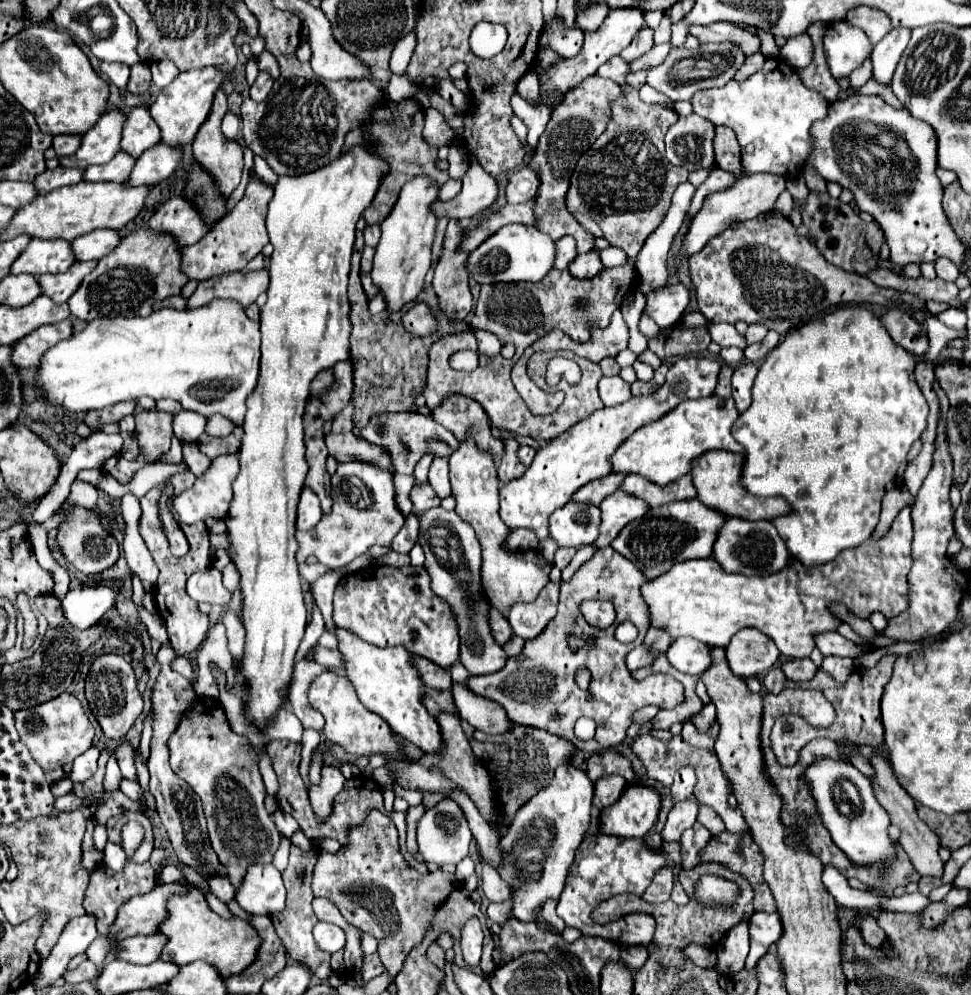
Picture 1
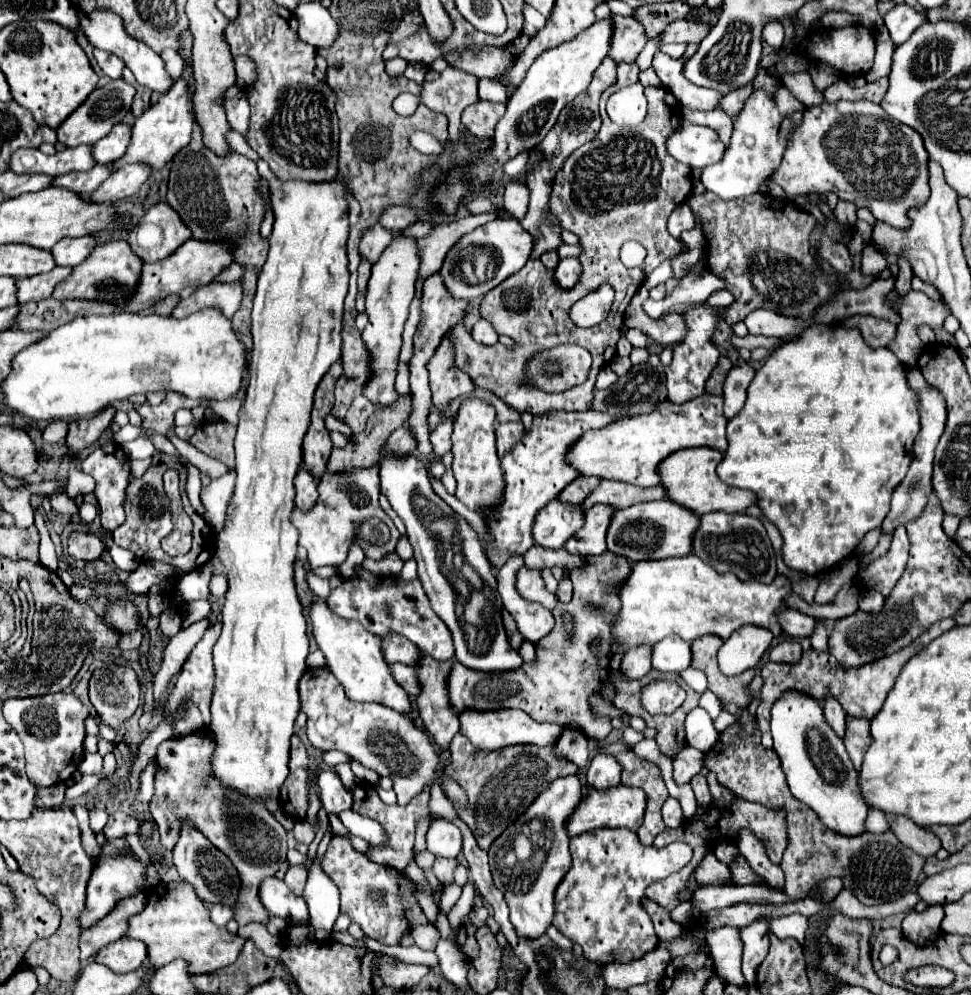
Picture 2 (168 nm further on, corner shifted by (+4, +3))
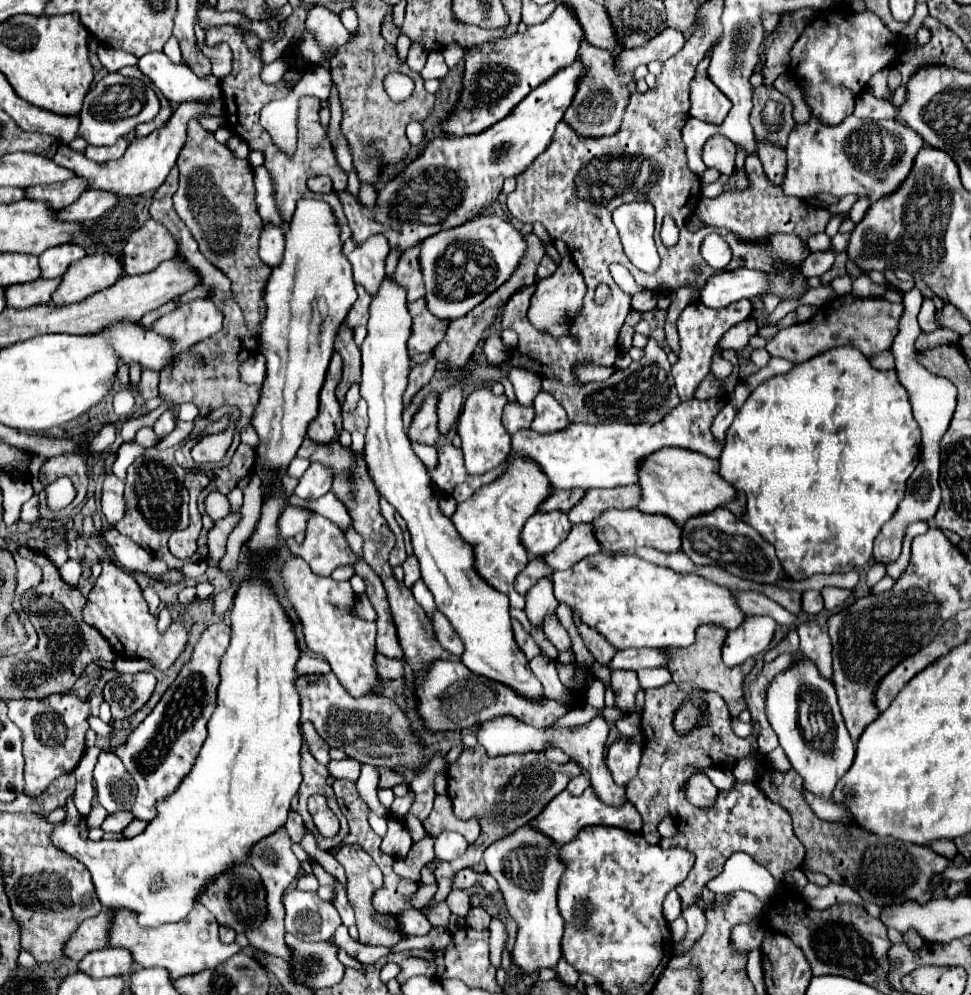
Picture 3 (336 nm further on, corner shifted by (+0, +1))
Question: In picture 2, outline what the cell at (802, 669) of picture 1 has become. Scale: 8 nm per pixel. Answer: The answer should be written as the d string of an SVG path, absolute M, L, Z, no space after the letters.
M783 640L777 646L773 646L769 652L769 658L773 662L795 664L795 660L799 660L799 656L801 656L801 644L797 640Z

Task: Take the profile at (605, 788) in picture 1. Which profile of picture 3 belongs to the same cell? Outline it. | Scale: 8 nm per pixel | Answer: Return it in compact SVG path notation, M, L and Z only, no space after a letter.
M617 740L607 750L605 762L607 762L607 768L611 770L611 776L617 786L625 786L637 774L641 746L633 744L633 742L629 744L629 742L631 740Z

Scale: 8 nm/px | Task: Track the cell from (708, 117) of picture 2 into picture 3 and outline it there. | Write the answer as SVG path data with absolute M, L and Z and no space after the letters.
M703 58L697 66L695 78L691 80L691 108L689 114L693 118L699 118L707 124L719 126L723 118L731 110L731 102L713 86L713 82L707 78L707 66L709 58Z

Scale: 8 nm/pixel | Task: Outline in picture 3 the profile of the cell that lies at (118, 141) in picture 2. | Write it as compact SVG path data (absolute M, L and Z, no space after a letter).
M119 138L115 142L115 146L103 146L103 148L97 148L97 146L87 146L85 150L85 156L93 162L109 162L109 160L117 160L123 156L123 152L127 150L127 140L125 138Z

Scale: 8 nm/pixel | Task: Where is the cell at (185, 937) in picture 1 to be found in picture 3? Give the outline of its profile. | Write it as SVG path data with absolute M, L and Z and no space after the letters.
M195 904L191 914L183 918L181 922L163 924L157 928L143 928L135 922L135 914L131 910L115 910L113 912L113 928L109 932L109 946L127 948L133 954L133 960L143 968L161 966L169 970L171 978L181 978L189 974L197 974L203 970L213 970L215 966L223 964L227 958L237 954L241 948L239 944L223 944L217 934L217 922L215 916L203 906Z

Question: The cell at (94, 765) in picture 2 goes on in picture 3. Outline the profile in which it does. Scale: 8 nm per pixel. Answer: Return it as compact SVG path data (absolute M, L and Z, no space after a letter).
M101 752L95 766L95 790L99 804L109 812L131 810L137 794L135 780L113 752Z

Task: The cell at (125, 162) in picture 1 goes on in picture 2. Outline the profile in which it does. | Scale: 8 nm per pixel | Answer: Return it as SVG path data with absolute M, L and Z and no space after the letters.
M95 164L95 168L87 170L87 172L73 172L73 174L63 174L63 176L57 176L53 178L53 186L59 186L59 188L67 188L79 196L87 196L91 192L95 192L95 188L107 180L111 172L107 172L107 168L103 168L101 164Z

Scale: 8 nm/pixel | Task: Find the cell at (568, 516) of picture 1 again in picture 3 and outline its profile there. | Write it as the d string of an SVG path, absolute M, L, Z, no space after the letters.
M537 512L525 522L521 542L533 556L543 556L555 550L555 546L559 546L559 542L567 538L571 526L573 524L569 522L565 512Z

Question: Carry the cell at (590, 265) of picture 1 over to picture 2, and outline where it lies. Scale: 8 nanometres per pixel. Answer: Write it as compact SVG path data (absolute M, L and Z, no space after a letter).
M563 258L555 268L555 284L561 288L573 288L581 276L581 264L577 258Z

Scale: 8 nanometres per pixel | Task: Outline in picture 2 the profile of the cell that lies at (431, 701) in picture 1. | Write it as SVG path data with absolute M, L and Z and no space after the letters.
M391 664L389 666L391 672L393 672L393 678L395 682L399 682L411 696L417 696L419 694L419 686L417 686L417 676L415 676L415 668L413 666L407 666L407 664Z

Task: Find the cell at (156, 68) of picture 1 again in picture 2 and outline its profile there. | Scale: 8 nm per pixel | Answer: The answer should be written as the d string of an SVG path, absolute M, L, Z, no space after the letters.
M167 48L167 50L161 52L161 58L165 60L167 72L171 72L171 76L175 76L175 80L177 80L177 78L181 76L181 70L183 70L183 60L181 60L181 56L179 56L175 50Z

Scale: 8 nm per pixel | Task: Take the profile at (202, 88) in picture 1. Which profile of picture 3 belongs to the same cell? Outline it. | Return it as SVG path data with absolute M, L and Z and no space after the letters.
M222 98L217 99L214 103L204 104L199 102L181 102L171 118L155 132L151 132L149 136L145 138L133 138L133 142L129 144L127 152L115 160L115 162L103 162L103 164L95 164L91 160L85 158L85 154L79 154L79 152L73 152L69 150L69 146L61 144L57 154L55 154L55 162L59 166L65 166L69 170L73 170L77 176L81 178L87 178L89 180L89 188L91 190L111 190L119 196L139 196L139 194L145 194L145 192L151 192L151 190L157 190L167 174L171 172L171 168L175 166L177 162L177 156L179 156L179 150L183 148L183 142L187 140L187 122L193 118L193 116L203 115L206 117L221 116L225 112L225 104Z

